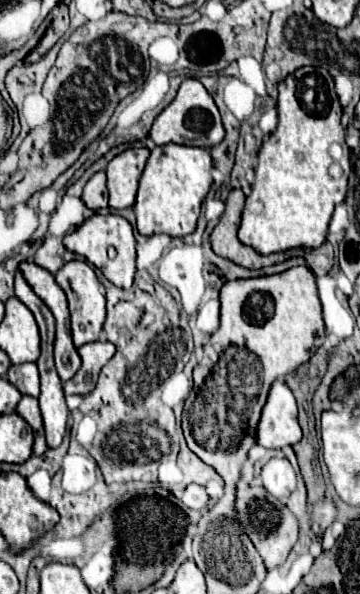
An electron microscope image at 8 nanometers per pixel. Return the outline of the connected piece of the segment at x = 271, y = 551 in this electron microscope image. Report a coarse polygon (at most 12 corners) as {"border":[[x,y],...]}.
{"border":[[262,484],[236,488],[234,506],[266,568],[298,540],[296,516]]}

